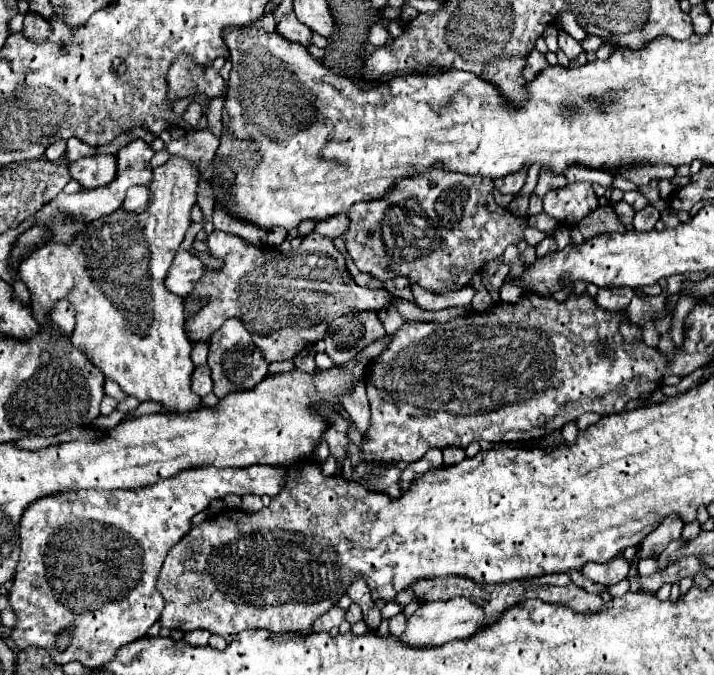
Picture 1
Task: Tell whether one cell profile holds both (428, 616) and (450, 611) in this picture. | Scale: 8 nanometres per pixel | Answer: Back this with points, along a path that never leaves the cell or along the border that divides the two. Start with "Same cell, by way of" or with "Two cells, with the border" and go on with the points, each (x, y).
Same cell, by way of (439, 609)

